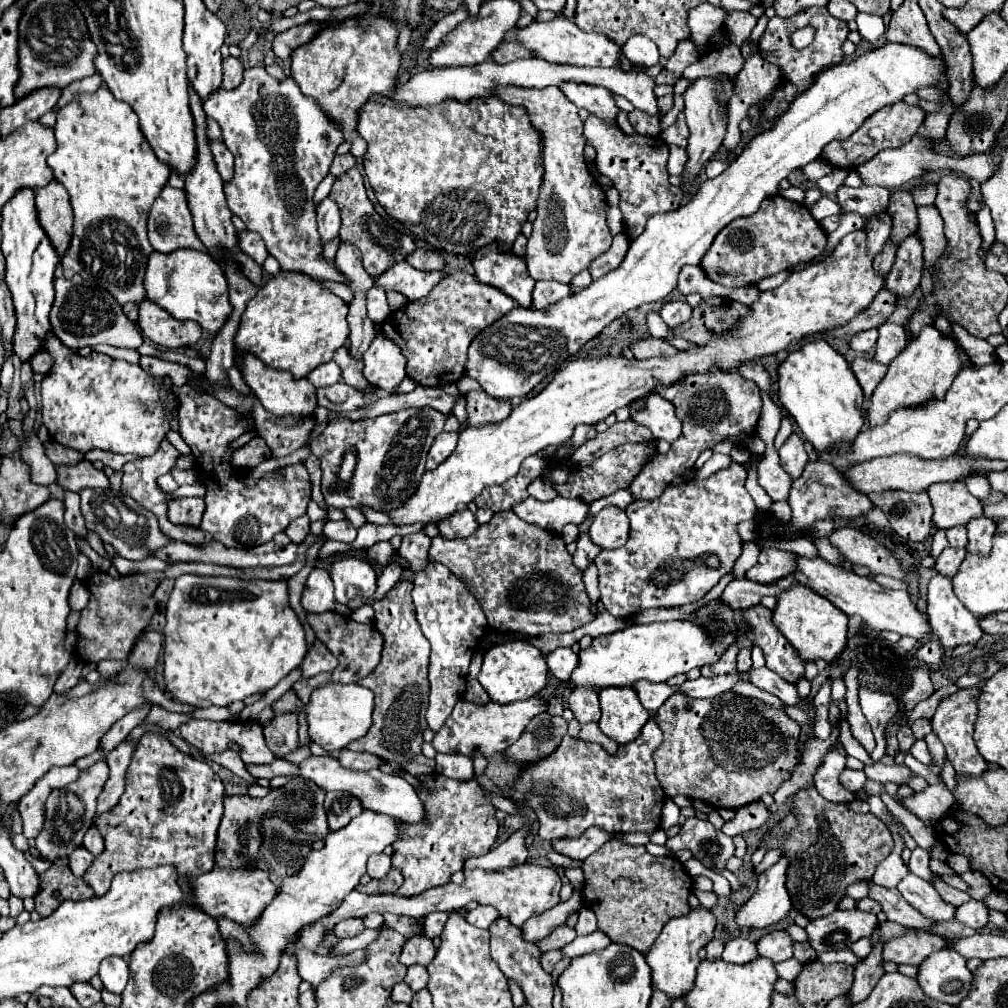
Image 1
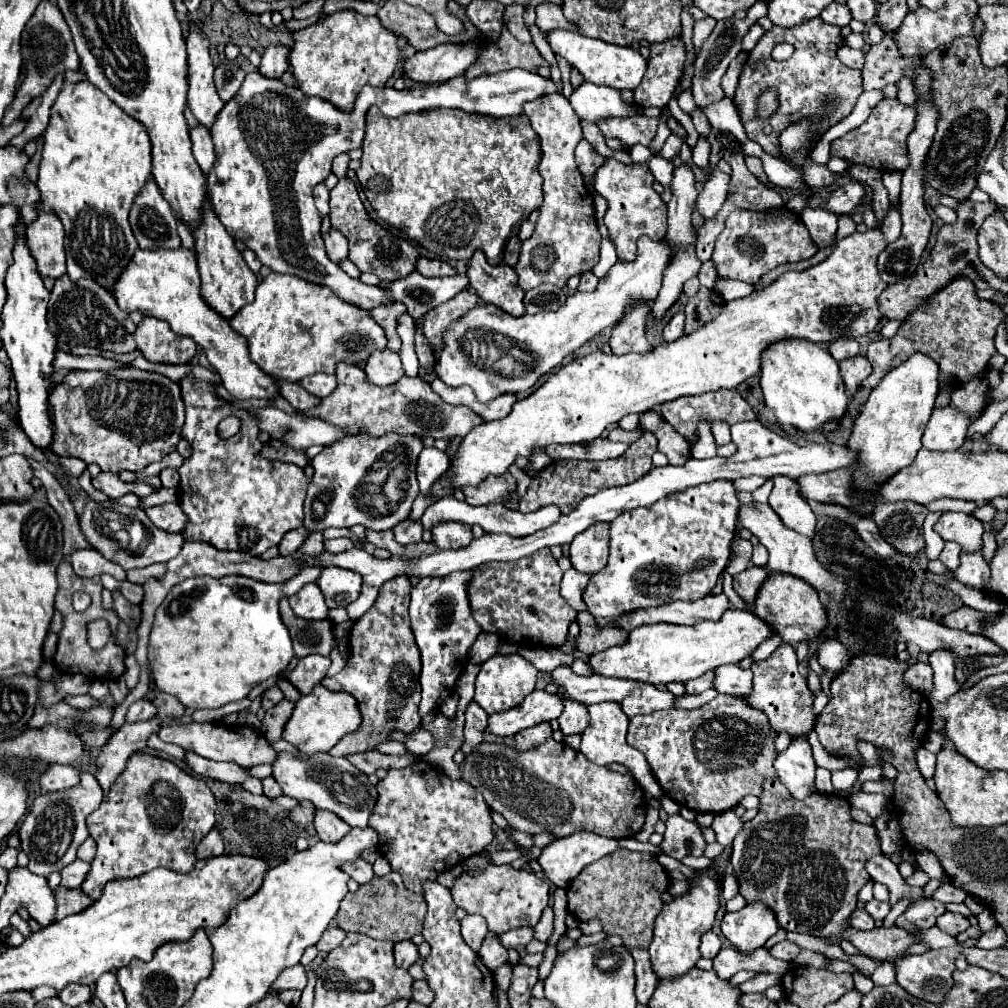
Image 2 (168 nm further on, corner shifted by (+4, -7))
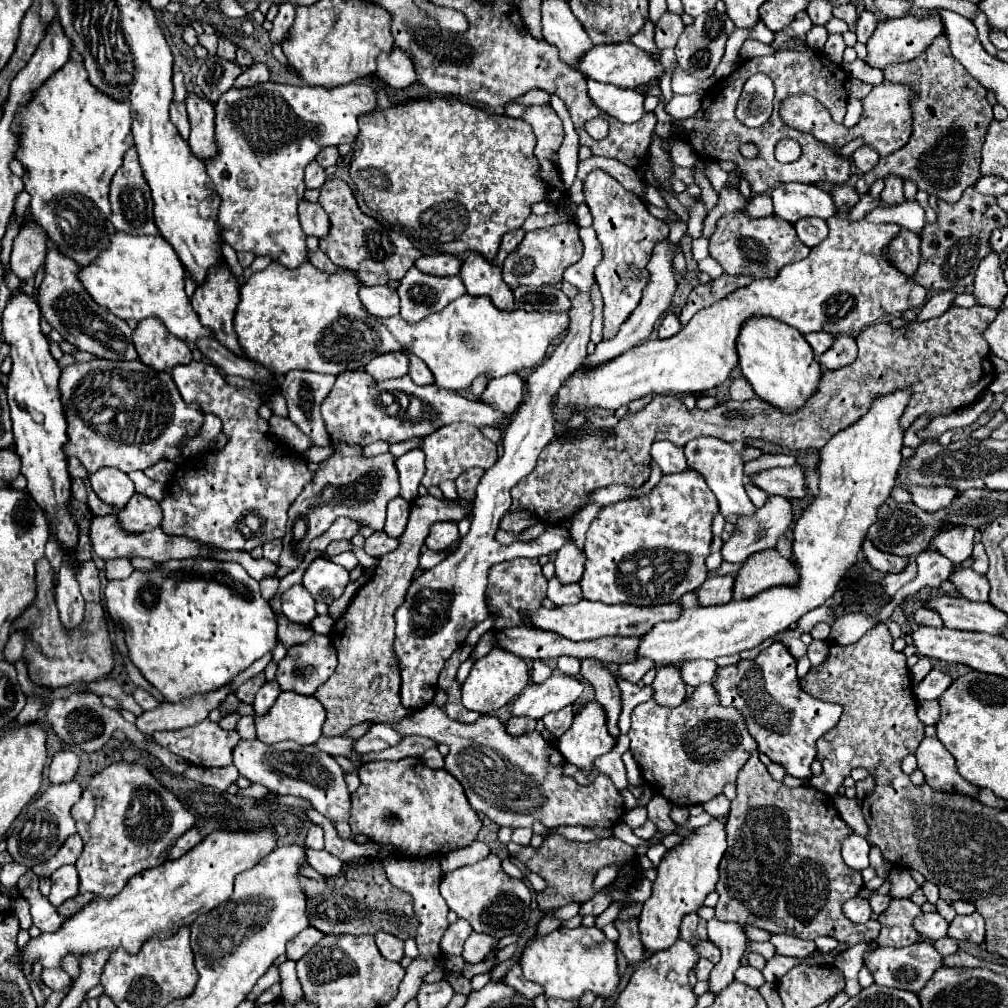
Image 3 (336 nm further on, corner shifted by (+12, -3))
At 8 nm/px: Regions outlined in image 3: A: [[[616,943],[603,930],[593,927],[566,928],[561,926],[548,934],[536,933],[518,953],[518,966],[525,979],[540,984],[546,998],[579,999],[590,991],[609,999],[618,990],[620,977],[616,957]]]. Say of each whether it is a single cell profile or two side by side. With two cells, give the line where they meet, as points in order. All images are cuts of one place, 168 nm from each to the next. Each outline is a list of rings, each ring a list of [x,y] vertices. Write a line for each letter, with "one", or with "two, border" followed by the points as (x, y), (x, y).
A: one

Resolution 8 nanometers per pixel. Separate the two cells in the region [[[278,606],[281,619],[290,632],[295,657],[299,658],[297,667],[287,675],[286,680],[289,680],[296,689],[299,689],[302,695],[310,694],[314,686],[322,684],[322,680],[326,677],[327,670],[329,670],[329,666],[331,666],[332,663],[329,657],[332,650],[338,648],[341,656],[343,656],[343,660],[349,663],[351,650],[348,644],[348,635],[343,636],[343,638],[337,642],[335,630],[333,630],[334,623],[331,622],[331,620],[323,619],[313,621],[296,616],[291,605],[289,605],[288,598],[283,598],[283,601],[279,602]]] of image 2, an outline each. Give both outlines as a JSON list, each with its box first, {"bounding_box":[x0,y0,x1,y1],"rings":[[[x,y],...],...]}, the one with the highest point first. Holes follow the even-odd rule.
[{"bounding_box":[279,598,351,663],"rings":[[[288,598],[279,602],[279,613],[285,626],[287,626],[295,651],[295,657],[301,659],[307,655],[320,654],[328,656],[332,650],[338,648],[343,660],[349,663],[351,650],[348,644],[348,635],[337,642],[333,622],[329,619],[305,620],[296,616],[289,605]]]},{"bounding_box":[287,654,331,695],"rings":[[[320,654],[307,655],[298,660],[297,667],[287,675],[287,679],[302,695],[310,694],[314,686],[322,684],[331,658]]]}]

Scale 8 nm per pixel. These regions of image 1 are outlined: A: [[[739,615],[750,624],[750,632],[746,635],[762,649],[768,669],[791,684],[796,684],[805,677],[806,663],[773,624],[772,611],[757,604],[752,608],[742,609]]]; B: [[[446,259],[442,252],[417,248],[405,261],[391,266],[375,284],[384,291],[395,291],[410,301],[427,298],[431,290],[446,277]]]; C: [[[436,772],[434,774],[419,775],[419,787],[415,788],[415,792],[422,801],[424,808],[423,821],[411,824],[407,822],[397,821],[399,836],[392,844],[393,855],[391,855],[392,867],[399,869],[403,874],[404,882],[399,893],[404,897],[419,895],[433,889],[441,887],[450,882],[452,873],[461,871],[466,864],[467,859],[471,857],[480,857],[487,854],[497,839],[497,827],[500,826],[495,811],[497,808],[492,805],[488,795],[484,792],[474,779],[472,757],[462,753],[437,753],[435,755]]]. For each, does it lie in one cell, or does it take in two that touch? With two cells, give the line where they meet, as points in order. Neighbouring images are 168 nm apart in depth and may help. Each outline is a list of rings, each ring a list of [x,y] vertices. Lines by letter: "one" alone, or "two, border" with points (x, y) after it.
A: one
B: two, border (405, 260), (420, 270), (443, 270)
C: two, border (435, 772), (450, 778), (459, 778), (461, 780), (473, 779)

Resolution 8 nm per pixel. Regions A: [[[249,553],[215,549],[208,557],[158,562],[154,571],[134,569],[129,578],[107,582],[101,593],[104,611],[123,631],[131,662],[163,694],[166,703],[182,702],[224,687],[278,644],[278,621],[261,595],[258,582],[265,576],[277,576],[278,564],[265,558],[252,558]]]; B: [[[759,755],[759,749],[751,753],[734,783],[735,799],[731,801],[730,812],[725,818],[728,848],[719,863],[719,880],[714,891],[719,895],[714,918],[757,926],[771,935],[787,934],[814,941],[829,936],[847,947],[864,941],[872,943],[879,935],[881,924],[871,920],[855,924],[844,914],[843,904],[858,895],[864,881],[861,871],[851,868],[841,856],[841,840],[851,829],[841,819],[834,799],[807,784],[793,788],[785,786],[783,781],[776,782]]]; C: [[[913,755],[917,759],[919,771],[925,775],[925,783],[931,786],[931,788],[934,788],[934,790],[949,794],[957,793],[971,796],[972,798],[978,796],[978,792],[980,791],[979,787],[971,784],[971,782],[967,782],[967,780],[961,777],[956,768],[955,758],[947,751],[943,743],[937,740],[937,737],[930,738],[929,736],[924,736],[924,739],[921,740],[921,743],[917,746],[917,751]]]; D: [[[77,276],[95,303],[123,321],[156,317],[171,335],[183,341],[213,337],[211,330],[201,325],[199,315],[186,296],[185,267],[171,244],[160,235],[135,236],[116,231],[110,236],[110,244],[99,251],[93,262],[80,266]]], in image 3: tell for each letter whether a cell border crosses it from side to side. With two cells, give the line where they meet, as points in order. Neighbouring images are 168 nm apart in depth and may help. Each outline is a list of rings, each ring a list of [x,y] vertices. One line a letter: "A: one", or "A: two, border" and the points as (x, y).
A: two, border (208, 557), (236, 561), (257, 580)
B: one
C: one
D: one

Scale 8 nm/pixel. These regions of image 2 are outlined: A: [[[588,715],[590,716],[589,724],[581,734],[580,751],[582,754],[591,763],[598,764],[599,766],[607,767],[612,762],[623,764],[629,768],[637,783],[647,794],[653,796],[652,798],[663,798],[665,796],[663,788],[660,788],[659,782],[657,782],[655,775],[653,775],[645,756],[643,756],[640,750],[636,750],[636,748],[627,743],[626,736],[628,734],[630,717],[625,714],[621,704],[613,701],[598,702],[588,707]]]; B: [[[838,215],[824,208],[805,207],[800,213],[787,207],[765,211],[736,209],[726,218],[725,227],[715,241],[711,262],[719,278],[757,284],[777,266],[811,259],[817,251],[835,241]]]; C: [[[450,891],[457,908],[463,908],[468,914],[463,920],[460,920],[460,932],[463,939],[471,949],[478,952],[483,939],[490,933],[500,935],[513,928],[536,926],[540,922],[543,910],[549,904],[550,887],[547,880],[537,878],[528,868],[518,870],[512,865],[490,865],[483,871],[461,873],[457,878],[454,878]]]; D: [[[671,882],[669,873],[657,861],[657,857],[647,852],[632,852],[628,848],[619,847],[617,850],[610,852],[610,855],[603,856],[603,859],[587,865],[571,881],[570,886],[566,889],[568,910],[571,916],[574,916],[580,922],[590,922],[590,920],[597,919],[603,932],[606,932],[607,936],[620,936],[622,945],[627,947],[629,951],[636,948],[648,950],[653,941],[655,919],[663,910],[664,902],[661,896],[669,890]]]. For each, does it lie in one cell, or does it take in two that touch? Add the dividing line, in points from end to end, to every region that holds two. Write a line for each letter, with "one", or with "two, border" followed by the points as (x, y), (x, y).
A: one
B: two, border (800, 213), (800, 218), (810, 238), (820, 248)
C: two, border (468, 915), (479, 914), (486, 922), (490, 932)
D: one

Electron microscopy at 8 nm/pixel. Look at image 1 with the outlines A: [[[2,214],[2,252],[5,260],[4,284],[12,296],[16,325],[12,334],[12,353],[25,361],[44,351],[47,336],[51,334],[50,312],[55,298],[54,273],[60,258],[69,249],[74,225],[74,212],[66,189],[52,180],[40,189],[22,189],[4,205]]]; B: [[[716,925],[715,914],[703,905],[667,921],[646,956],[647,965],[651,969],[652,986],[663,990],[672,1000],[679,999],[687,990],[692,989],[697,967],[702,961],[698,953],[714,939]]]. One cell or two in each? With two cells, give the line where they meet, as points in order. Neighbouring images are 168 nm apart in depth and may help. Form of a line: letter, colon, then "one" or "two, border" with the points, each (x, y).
A: two, border (34, 190), (33, 199), (36, 217), (59, 258)
B: one

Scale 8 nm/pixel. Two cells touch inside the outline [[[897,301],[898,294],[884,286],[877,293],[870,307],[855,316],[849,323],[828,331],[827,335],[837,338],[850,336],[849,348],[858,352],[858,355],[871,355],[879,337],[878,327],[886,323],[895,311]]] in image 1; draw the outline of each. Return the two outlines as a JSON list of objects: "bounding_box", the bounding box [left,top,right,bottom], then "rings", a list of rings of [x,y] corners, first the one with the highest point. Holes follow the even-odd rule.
[{"bounding_box":[827,286,898,338],"rings":[[[884,286],[877,293],[870,307],[855,316],[854,320],[849,321],[849,323],[838,327],[838,329],[828,331],[827,335],[842,338],[861,331],[878,328],[882,323],[886,323],[889,316],[895,311],[897,301],[898,294]]]},{"bounding_box":[849,328,879,355],"rings":[[[873,328],[850,336],[849,348],[858,352],[858,355],[871,355],[879,337],[878,328]]]}]

